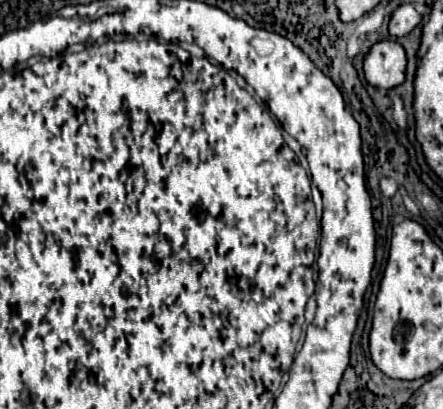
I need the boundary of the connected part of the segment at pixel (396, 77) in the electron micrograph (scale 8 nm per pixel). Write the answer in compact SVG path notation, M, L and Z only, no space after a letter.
M379 41L371 45L363 57L363 73L369 85L377 89L393 89L405 79L405 51L399 43Z

